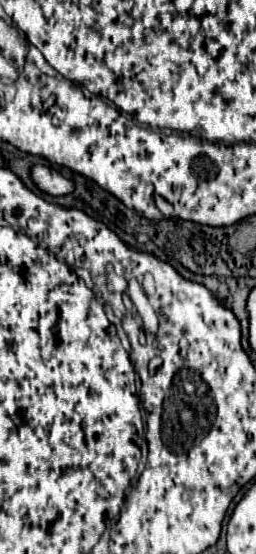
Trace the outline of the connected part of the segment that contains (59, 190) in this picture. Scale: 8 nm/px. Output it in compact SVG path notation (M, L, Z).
M35 165L31 169L31 177L43 193L49 193L55 197L57 195L69 195L75 189L71 179L67 179L61 171L55 171L55 169L45 167L45 165Z

